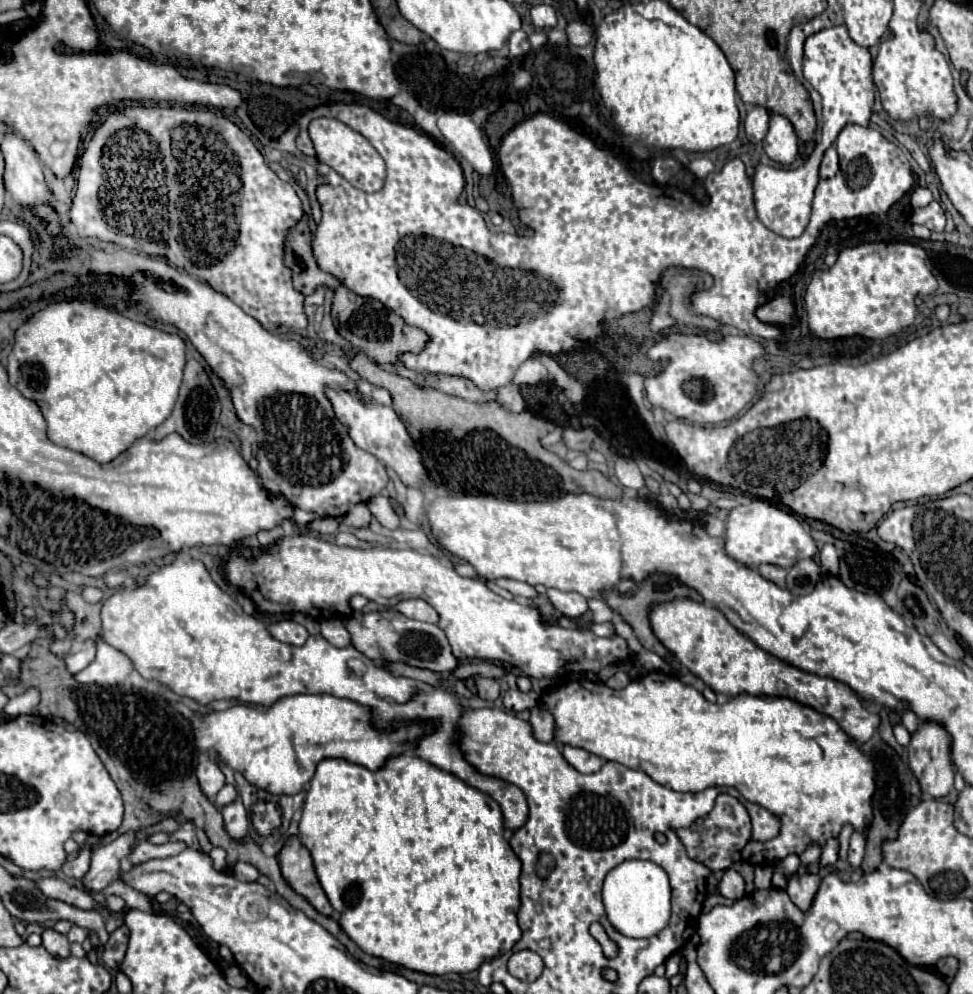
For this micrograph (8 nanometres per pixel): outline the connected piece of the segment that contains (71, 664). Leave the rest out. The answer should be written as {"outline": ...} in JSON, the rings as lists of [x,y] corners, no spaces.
{"outline":[[[85,642],[83,648],[75,654],[71,654],[69,658],[65,658],[65,668],[75,674],[75,672],[81,672],[83,668],[87,668],[95,658],[95,644],[93,642]]]}

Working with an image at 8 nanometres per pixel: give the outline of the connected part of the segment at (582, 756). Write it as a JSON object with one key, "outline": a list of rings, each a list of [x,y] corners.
{"outline":[[[565,746],[563,756],[581,774],[593,774],[593,772],[601,770],[601,766],[603,766],[603,760],[599,756],[587,752],[583,748],[575,748],[575,746]]]}

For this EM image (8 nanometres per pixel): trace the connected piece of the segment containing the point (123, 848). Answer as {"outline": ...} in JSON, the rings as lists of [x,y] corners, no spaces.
{"outline":[[[127,832],[113,840],[111,844],[105,844],[93,852],[91,868],[83,876],[81,884],[87,892],[105,890],[119,874],[121,860],[129,854],[129,850],[135,846],[135,834]]]}

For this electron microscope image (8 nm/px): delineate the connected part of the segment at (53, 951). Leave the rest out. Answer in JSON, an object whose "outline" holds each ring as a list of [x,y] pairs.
{"outline":[[[44,930],[42,935],[42,946],[53,956],[67,958],[70,956],[70,944],[66,935],[59,934],[55,930]]]}

